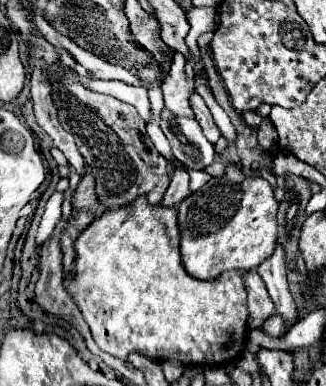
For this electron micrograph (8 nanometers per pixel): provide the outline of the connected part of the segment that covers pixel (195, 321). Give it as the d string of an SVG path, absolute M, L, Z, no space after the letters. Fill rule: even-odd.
M140 195L126 207L104 211L74 241L76 259L72 271L64 277L64 287L80 307L96 345L122 361L128 361L130 353L144 355L152 361L174 359L182 365L222 365L234 361L246 343L248 311L242 273L228 271L210 281L190 277L180 263L176 217L176 207L150 205L146 195Z

